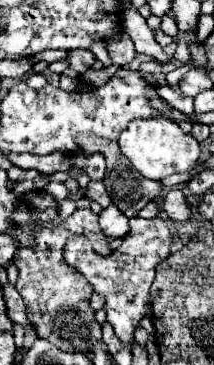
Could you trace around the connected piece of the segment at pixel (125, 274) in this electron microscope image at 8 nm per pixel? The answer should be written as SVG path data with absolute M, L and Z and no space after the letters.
M131 219L131 233L123 237L123 243L117 251L113 251L109 257L99 257L89 239L83 235L71 237L65 243L63 257L65 261L75 267L85 279L93 285L95 293L105 295L105 311L107 311L107 323L115 329L115 335L131 345L133 341L133 329L139 325L141 317L147 317L147 301L149 301L149 287L155 277L155 267L159 261L169 257L171 247L171 233L163 219Z

